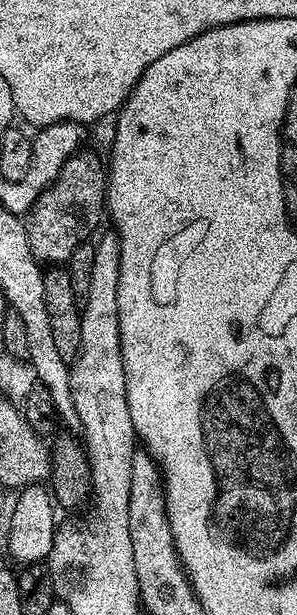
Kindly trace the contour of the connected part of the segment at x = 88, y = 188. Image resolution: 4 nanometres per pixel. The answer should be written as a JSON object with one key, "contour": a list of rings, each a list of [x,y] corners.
{"contour":[[[85,150],[69,157],[56,180],[41,193],[26,216],[30,250],[37,262],[44,266],[63,265],[78,246],[89,243],[97,235],[99,224],[106,220],[107,190],[105,161],[103,164],[94,153]]]}

